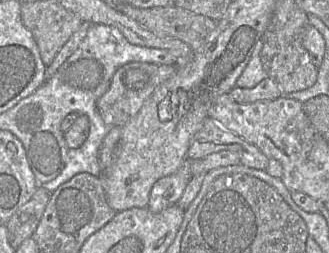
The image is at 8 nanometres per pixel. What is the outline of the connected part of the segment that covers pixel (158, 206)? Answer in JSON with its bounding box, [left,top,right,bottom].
[147,158,192,212]

